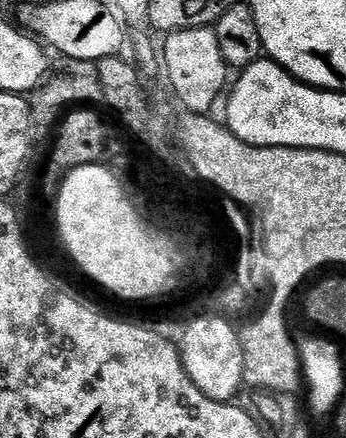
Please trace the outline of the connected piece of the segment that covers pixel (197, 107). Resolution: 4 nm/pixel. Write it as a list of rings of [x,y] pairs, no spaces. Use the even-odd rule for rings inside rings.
[[[203,25],[193,29],[183,29],[167,34],[163,38],[162,69],[168,72],[168,81],[176,92],[176,97],[190,113],[211,114],[212,104],[221,97],[229,84],[230,70],[222,59],[222,50],[218,47],[218,35],[215,28]]]

